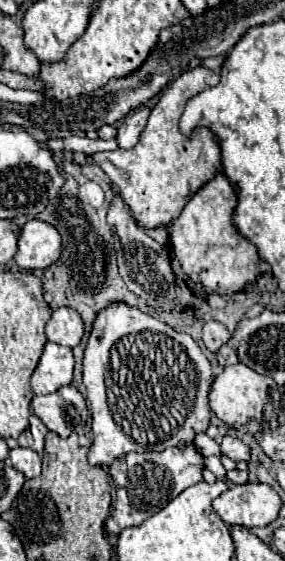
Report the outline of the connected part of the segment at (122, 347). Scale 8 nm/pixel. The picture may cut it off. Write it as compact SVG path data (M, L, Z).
M111 304L99 312L83 358L83 384L87 388L93 416L89 464L109 466L115 458L127 452L163 450L165 446L183 446L193 440L197 432L207 430L209 426L211 408L207 404L207 394L211 382L211 364L189 334L175 332L157 318L127 304Z

